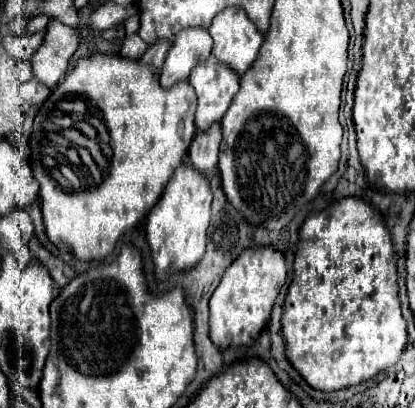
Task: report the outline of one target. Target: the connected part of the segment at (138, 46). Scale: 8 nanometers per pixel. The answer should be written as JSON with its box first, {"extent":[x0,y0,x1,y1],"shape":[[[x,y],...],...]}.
{"extent":[120,33,148,59],"shape":[[[134,33],[134,35],[128,35],[128,37],[126,37],[126,41],[124,41],[124,45],[122,45],[120,55],[130,57],[130,59],[138,59],[138,57],[146,51],[146,47],[148,47],[148,45],[140,39],[140,35],[138,35],[138,33]]]}

